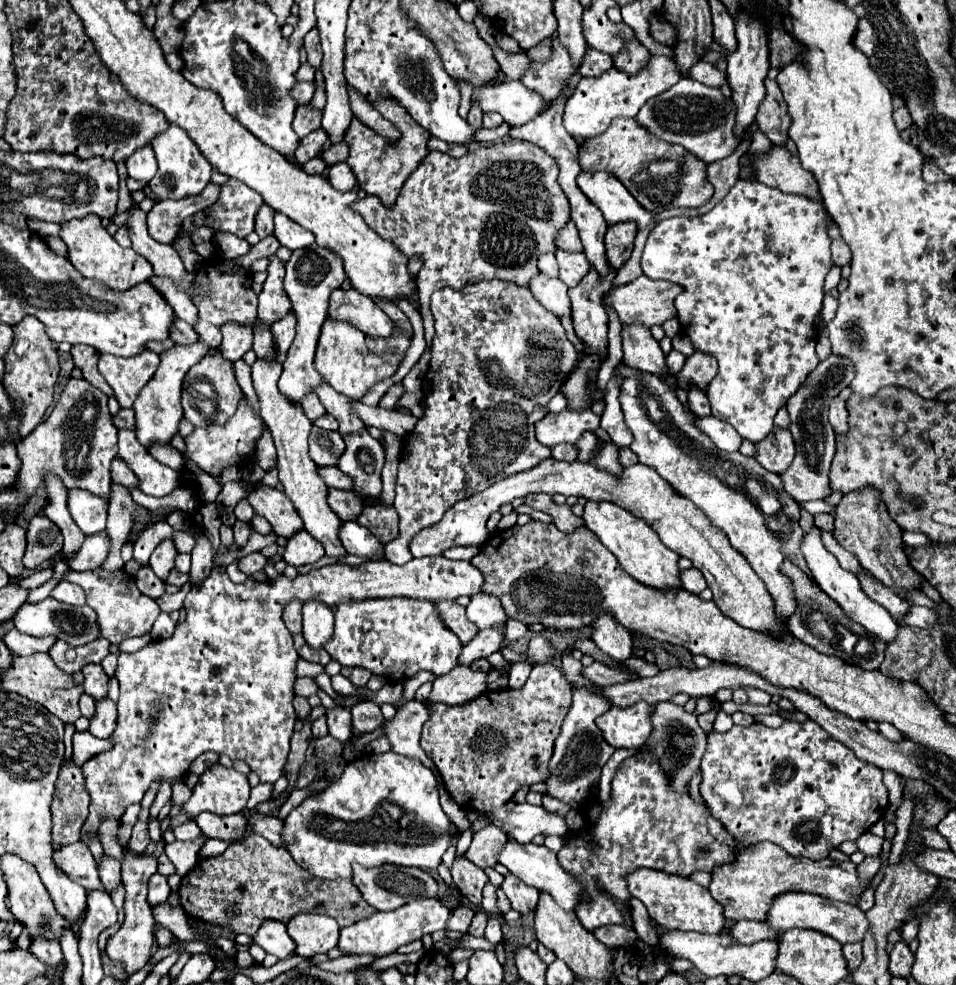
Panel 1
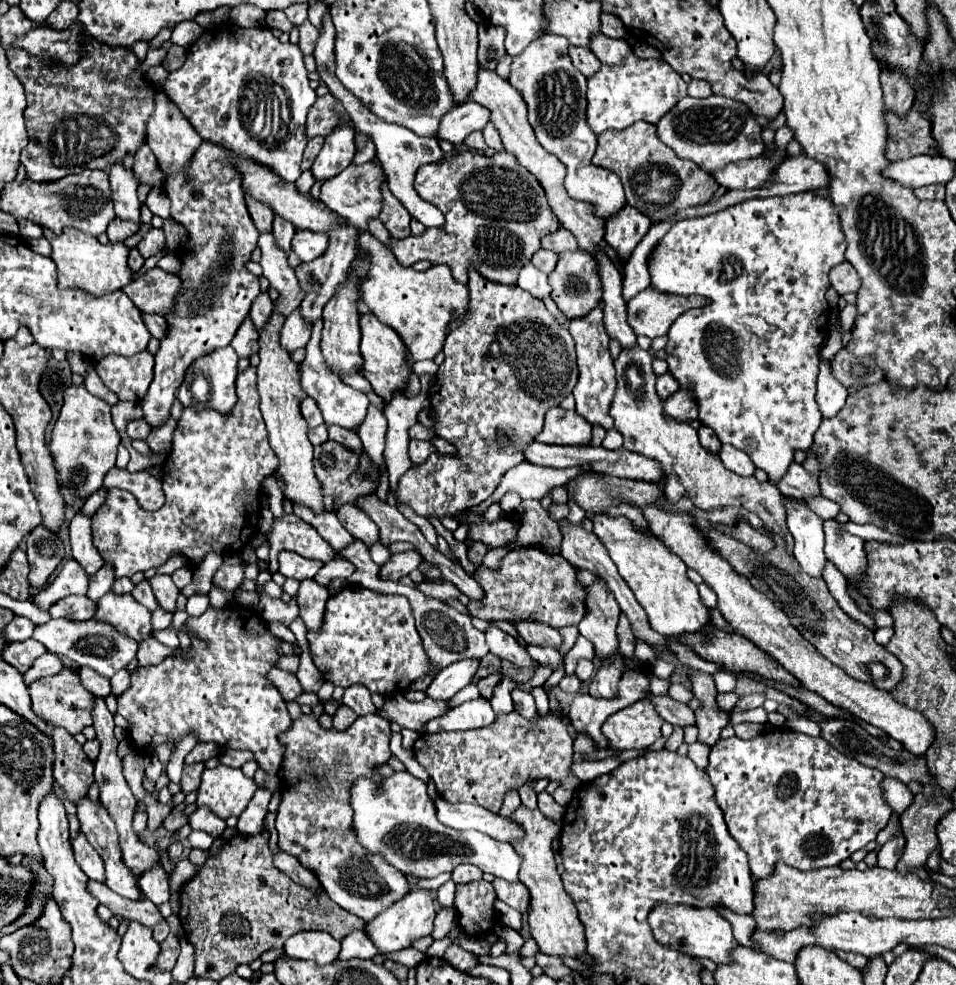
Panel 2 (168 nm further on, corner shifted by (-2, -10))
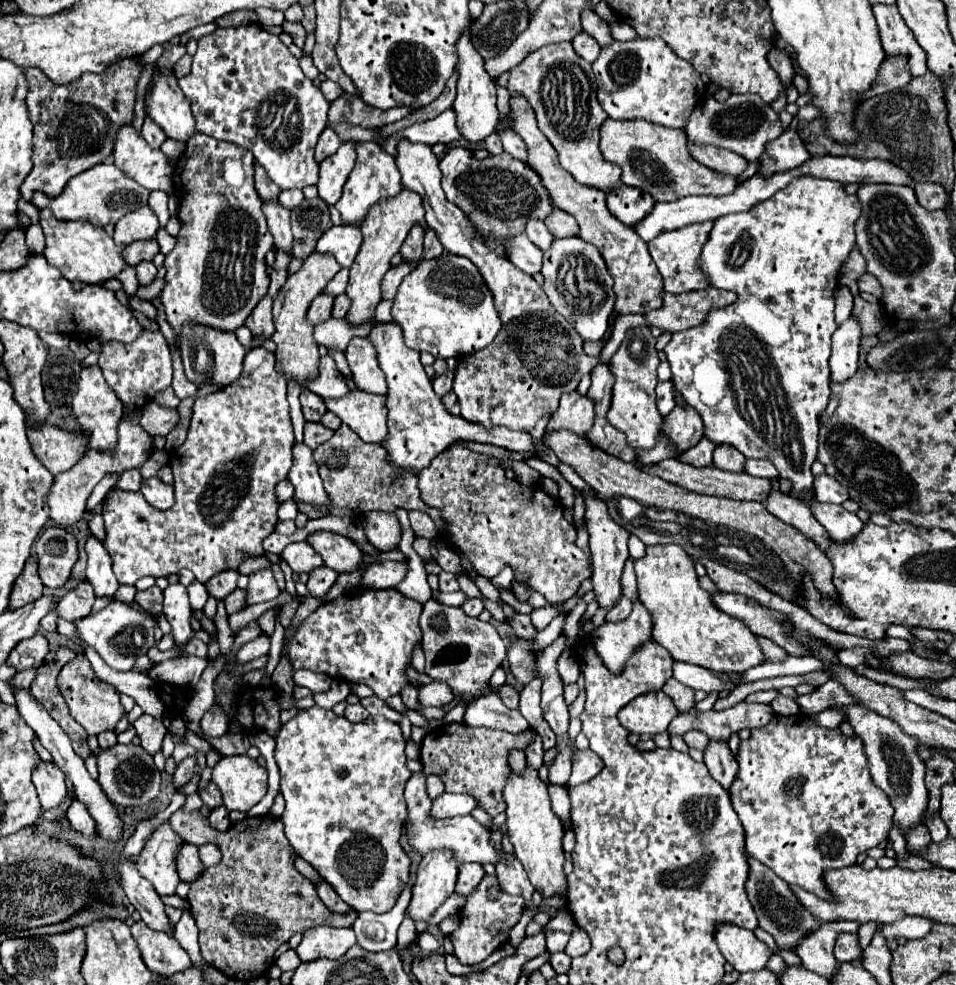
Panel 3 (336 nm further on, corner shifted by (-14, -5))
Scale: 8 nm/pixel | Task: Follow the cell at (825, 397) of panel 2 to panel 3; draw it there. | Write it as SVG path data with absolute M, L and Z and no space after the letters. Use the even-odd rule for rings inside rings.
M854 315L838 325L832 335L832 357L830 357L830 379L846 381L858 369L858 349L862 339L862 327Z

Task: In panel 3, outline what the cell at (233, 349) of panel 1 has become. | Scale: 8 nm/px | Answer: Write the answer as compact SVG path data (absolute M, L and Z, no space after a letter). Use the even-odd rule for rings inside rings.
M266 295L262 297L262 301L258 301L258 305L254 307L254 311L250 313L250 317L244 323L254 335L266 335L272 337L274 333L274 323L272 323L272 297Z

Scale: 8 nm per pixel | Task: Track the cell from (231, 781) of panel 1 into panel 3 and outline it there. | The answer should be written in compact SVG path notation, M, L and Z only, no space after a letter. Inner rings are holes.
M248 755L222 757L214 767L212 781L222 791L228 811L250 811L268 791L268 771Z

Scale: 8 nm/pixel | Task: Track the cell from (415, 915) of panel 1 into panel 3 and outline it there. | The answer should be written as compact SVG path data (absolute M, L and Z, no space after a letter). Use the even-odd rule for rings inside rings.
M430 851L418 863L416 883L408 915L414 921L428 921L432 913L454 893L458 861L450 851Z

